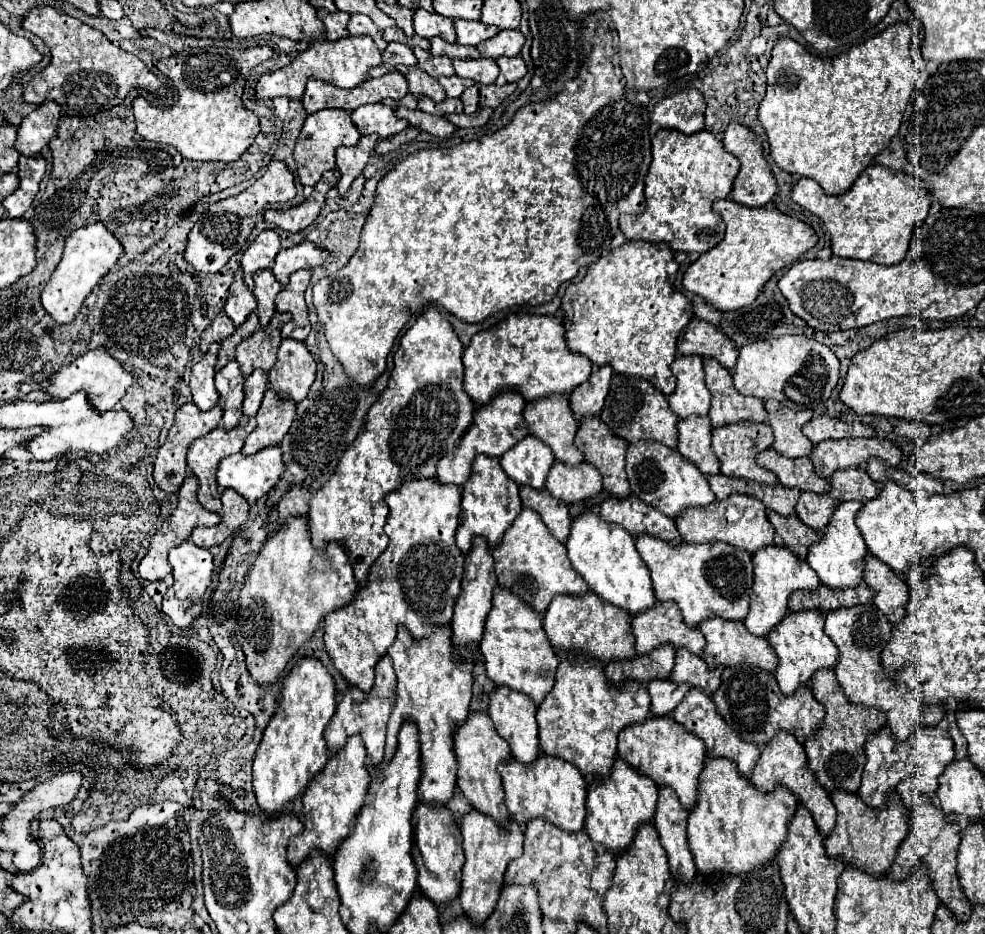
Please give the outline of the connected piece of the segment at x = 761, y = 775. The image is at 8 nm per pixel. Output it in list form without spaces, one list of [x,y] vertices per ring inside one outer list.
[[[780,732],[774,740],[770,740],[766,744],[766,748],[762,750],[760,760],[758,760],[758,764],[756,764],[756,768],[754,768],[752,776],[750,776],[750,782],[758,790],[762,790],[766,794],[774,792],[778,786],[788,788],[798,798],[798,802],[810,810],[810,814],[812,814],[812,818],[814,818],[814,822],[816,822],[816,826],[818,826],[818,830],[820,830],[822,836],[830,836],[830,830],[834,830],[834,824],[836,824],[836,808],[834,808],[834,804],[830,800],[830,794],[824,792],[822,786],[818,786],[816,778],[808,770],[804,746],[792,734]]]

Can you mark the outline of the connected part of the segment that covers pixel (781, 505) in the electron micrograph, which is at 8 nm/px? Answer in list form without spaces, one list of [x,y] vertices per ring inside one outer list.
[[[774,486],[772,488],[772,510],[778,512],[780,516],[790,516],[796,510],[798,496],[800,492],[796,488],[788,490],[784,486]]]

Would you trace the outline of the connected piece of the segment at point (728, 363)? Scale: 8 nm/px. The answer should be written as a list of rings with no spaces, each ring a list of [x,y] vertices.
[[[696,318],[680,334],[676,348],[682,356],[716,358],[728,370],[734,368],[738,358],[738,350],[722,332],[718,332],[712,324]]]

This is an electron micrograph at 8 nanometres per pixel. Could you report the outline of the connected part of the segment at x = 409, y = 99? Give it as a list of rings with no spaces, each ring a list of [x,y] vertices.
[[[406,94],[402,100],[382,100],[384,104],[388,104],[388,106],[392,106],[392,108],[396,108],[396,106],[406,106],[406,108],[416,108],[418,106],[418,96],[414,96],[414,94]]]

